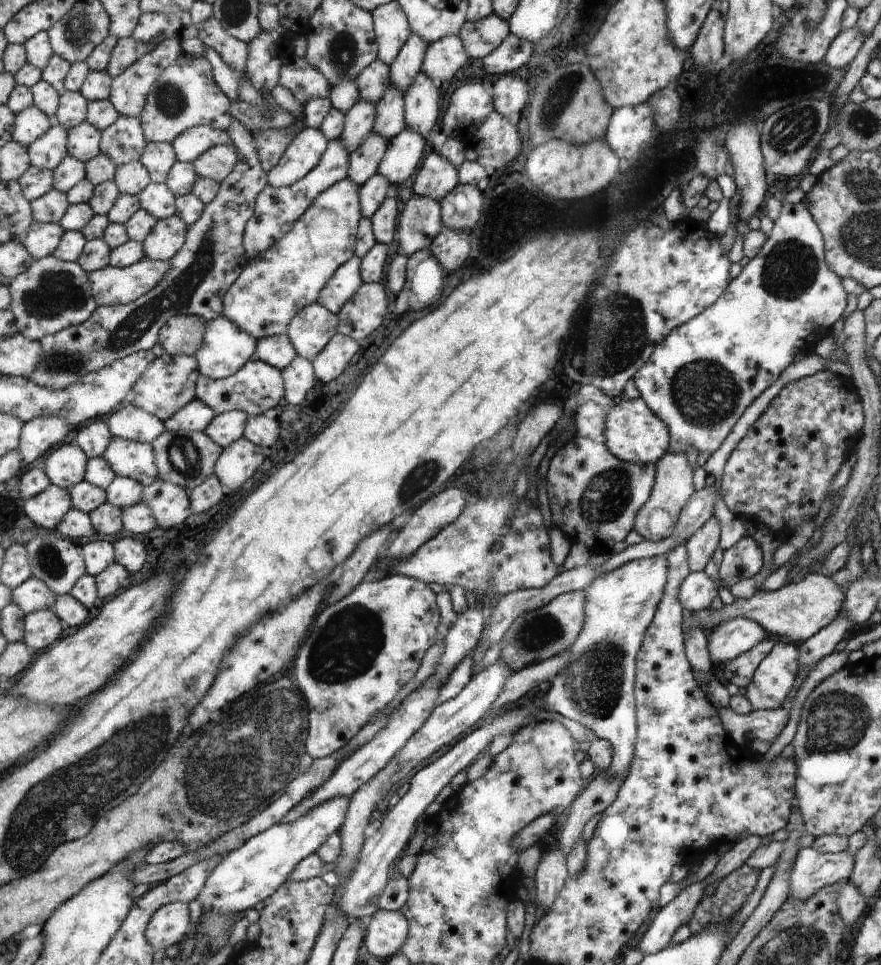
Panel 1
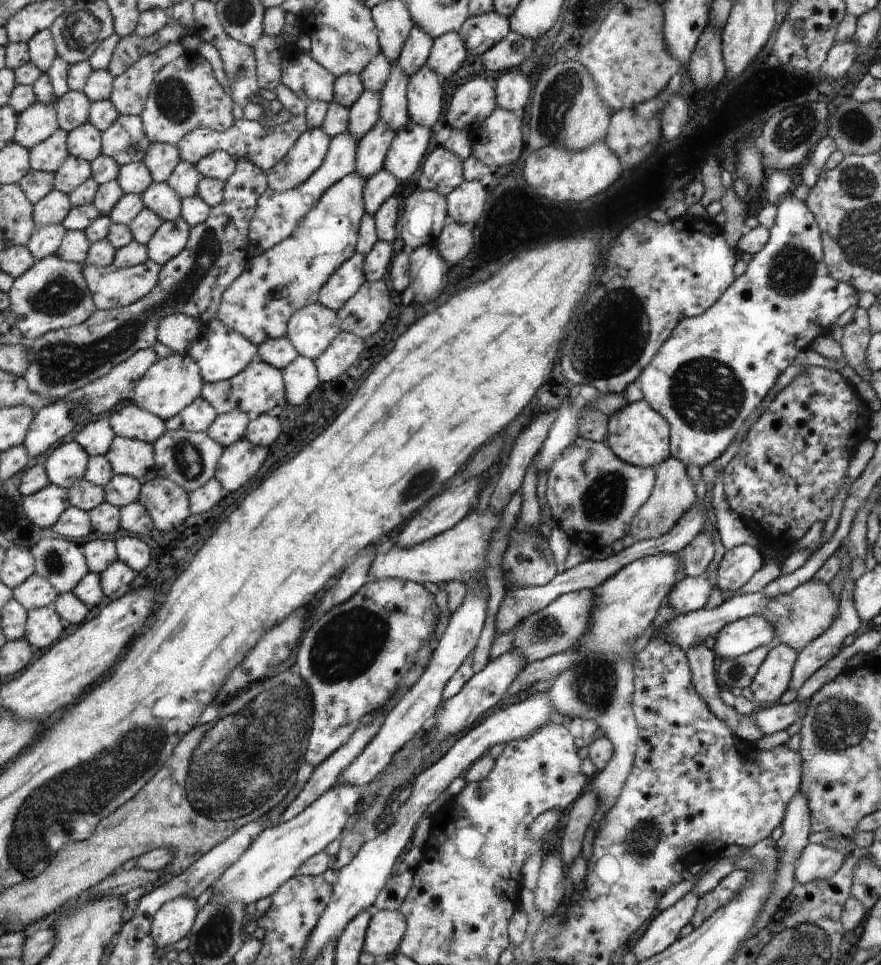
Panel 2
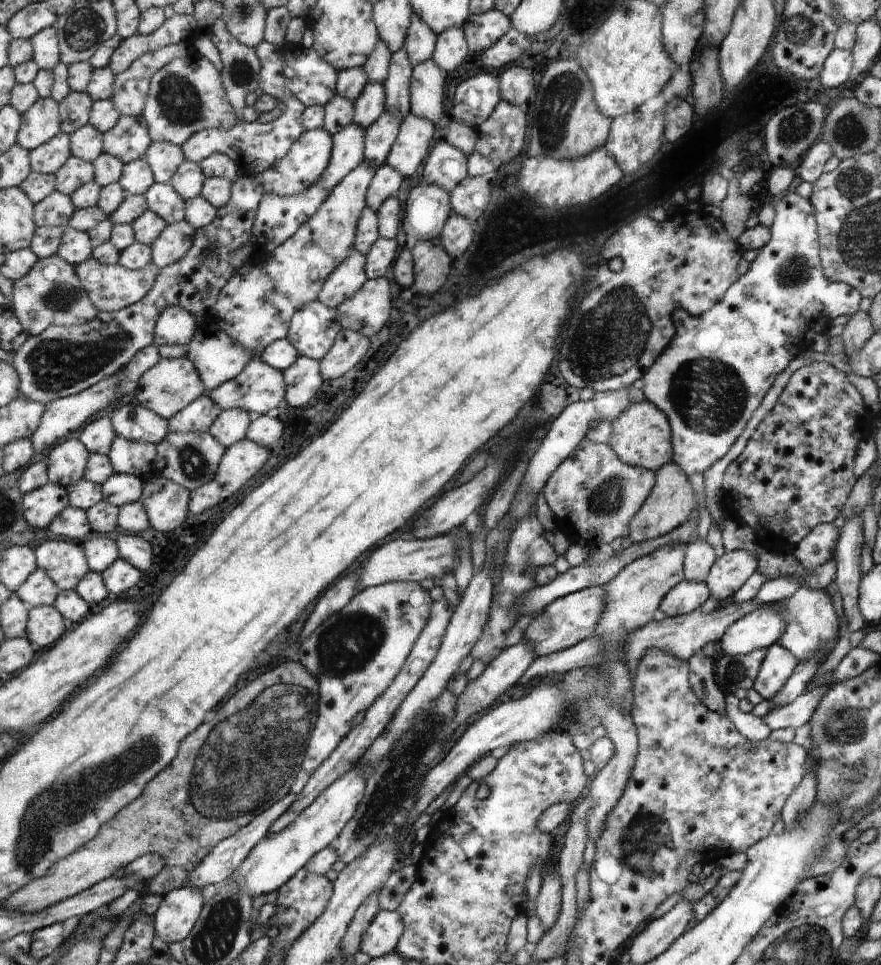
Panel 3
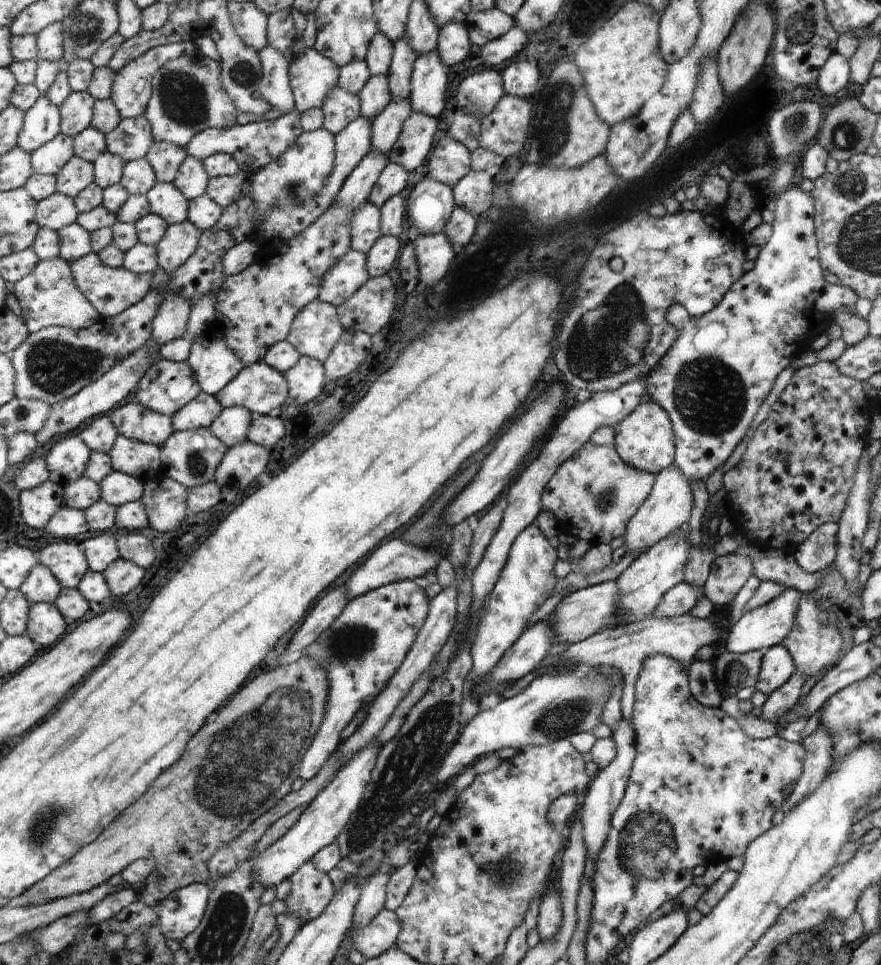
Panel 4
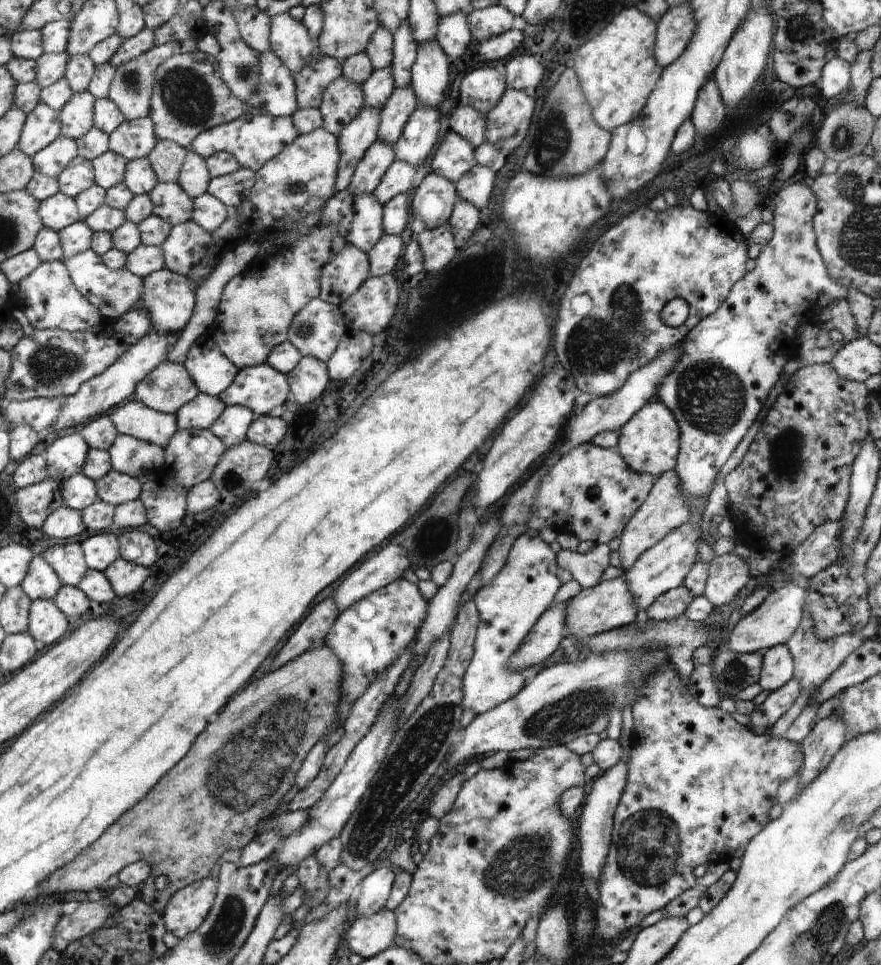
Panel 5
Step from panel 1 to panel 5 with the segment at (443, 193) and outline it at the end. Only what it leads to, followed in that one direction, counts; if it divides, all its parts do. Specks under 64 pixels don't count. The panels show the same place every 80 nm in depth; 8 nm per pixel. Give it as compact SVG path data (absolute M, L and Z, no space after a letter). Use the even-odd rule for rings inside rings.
M449 131L432 160L432 171L458 183L476 163L476 148L468 139Z

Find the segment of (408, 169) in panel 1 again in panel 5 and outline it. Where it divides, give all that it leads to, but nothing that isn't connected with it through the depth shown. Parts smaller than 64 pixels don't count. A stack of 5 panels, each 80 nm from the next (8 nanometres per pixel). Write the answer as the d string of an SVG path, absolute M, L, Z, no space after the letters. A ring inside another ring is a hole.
M417 106L412 112L402 136L394 144L397 160L420 166L432 152L440 132L438 108Z

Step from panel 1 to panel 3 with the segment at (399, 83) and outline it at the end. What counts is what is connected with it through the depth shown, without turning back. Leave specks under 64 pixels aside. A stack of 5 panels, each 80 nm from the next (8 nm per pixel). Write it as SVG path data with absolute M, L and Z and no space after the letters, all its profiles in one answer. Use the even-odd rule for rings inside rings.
M412 12L403 48L406 48L406 51L409 52L413 66L429 61L436 52L436 32L421 18L418 12Z

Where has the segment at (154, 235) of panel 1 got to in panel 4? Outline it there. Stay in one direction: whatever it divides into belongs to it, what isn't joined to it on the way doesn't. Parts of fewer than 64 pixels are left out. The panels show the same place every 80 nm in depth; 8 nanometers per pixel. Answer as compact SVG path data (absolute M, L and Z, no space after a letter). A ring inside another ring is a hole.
M190 220L170 225L158 246L161 269L171 272L184 266L199 249L203 234L204 231Z

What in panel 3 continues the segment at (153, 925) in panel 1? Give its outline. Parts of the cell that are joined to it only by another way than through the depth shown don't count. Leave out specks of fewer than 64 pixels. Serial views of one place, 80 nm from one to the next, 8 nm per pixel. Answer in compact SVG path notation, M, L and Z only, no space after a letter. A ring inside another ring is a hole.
M186 886L170 892L162 902L156 917L157 936L168 944L186 941L200 922L206 908L203 890Z

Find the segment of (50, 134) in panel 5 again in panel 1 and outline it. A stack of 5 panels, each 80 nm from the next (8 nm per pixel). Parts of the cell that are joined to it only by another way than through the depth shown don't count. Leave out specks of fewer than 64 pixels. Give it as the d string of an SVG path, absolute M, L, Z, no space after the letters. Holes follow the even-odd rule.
M35 104L17 114L17 124L13 140L29 147L42 138L56 124L56 118L50 118L46 112Z

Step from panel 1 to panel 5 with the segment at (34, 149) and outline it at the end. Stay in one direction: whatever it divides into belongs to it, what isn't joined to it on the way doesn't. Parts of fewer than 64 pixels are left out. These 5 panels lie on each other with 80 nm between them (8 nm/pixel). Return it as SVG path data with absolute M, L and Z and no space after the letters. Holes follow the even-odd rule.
M61 135L54 144L50 144L48 148L42 150L33 160L37 173L59 178L79 156L78 142Z

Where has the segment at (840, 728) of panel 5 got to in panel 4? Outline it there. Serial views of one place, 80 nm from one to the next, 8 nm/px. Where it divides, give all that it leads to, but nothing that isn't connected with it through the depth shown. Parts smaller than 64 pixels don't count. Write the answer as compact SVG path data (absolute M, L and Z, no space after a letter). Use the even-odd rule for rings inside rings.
M816 728L810 736L804 737L800 744L806 751L804 773L786 802L785 812L817 790L833 767L832 746L834 742L832 742L832 736L824 728Z

